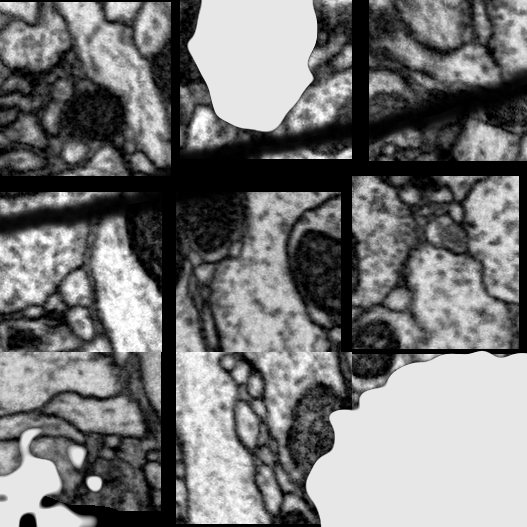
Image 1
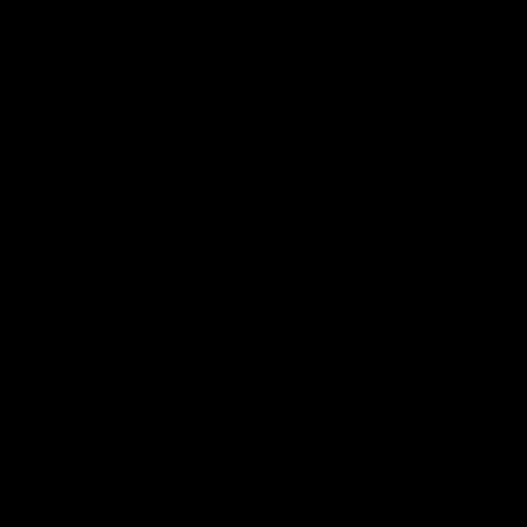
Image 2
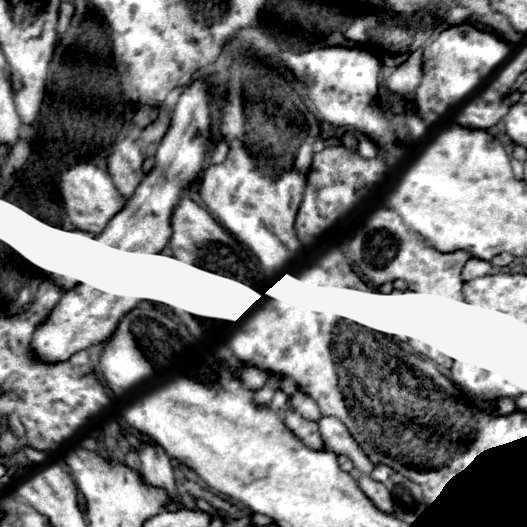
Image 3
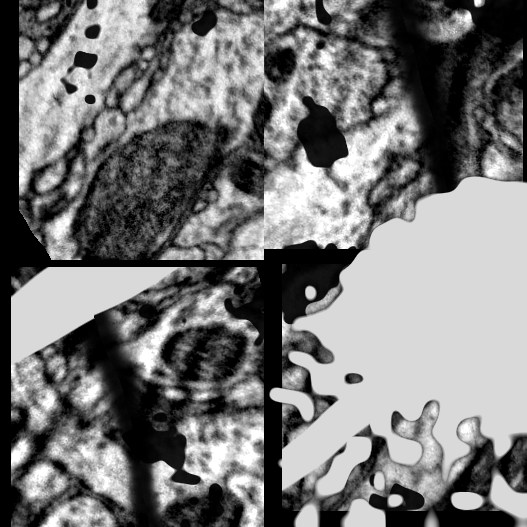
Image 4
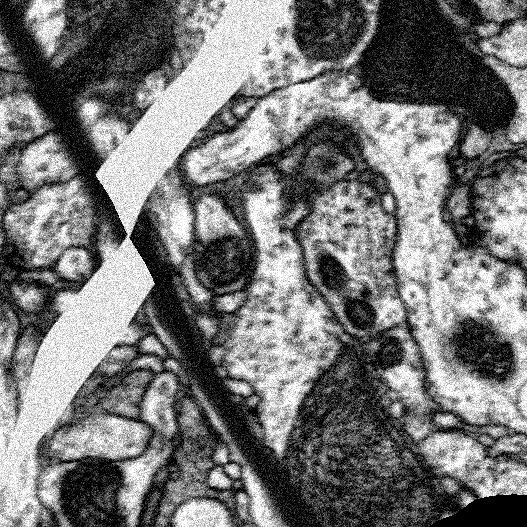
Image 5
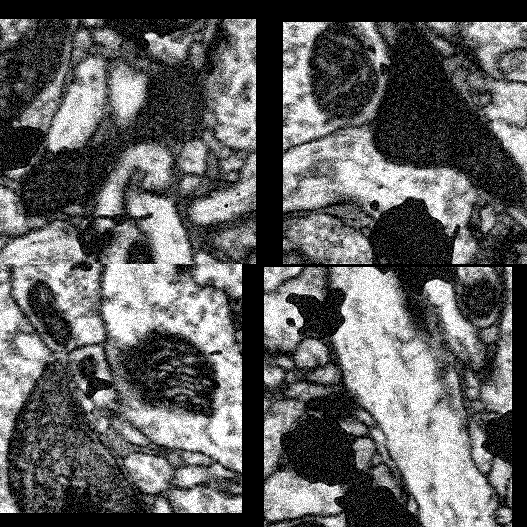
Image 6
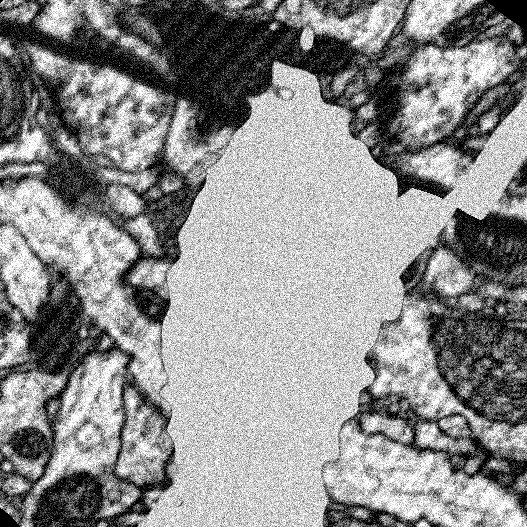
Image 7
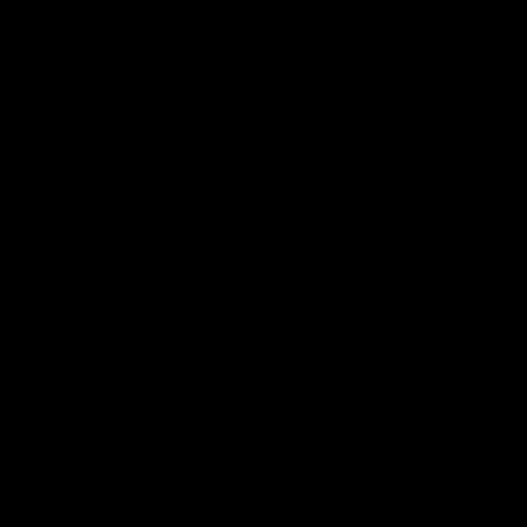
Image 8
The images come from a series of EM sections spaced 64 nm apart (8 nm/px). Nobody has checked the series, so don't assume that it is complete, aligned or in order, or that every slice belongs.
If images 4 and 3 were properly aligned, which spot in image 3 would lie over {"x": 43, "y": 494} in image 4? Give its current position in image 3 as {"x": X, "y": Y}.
{"x": 207, "y": 234}

